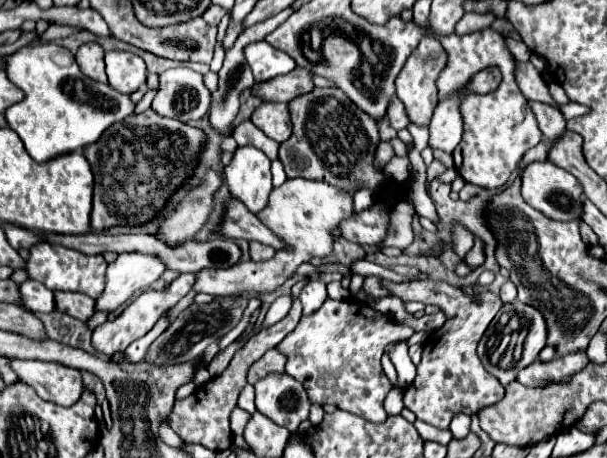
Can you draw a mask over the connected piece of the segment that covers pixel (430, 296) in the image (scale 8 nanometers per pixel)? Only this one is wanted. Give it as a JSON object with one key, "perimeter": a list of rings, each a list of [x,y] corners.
{"perimeter":[[[435,279],[411,281],[411,283],[383,281],[383,285],[387,285],[387,289],[391,289],[391,293],[403,301],[421,301],[437,305],[445,313],[445,324],[429,335],[427,343],[423,345],[417,375],[409,391],[403,393],[403,405],[409,411],[413,411],[417,419],[433,427],[447,429],[453,415],[457,413],[473,415],[479,409],[503,399],[505,389],[499,385],[499,381],[495,381],[495,377],[491,377],[483,369],[475,351],[487,325],[495,317],[497,309],[503,305],[495,293],[483,291],[479,295],[467,295],[459,287]]]}

